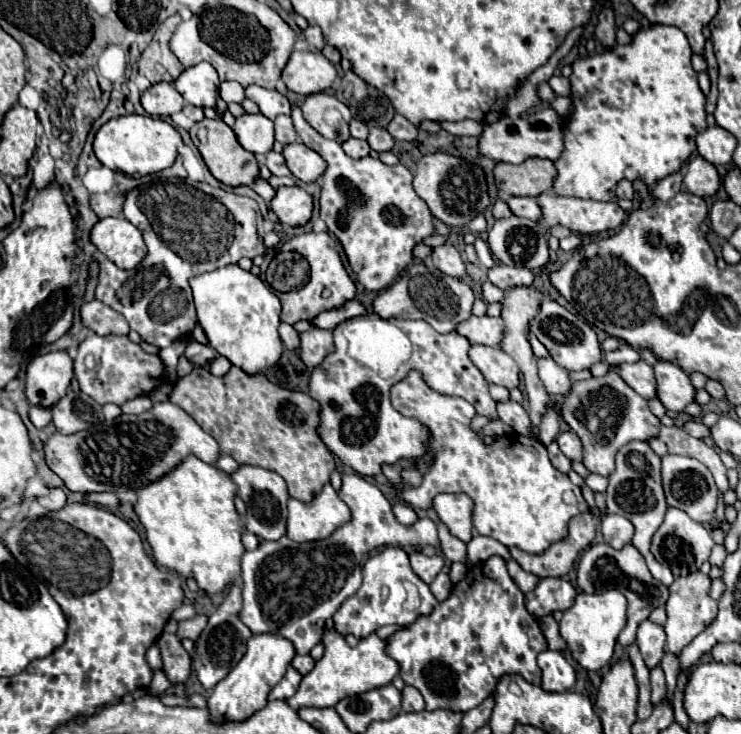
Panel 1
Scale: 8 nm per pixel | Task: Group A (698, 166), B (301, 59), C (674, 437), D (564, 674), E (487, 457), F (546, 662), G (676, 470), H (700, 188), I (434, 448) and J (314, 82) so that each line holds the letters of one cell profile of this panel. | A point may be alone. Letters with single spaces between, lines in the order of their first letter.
A H
B J
C
D F
E I
G

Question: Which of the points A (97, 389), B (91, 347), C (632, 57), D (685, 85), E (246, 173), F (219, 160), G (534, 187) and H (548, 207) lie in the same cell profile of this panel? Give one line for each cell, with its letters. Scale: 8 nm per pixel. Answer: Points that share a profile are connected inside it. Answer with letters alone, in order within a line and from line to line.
A B
C D
E F
G
H

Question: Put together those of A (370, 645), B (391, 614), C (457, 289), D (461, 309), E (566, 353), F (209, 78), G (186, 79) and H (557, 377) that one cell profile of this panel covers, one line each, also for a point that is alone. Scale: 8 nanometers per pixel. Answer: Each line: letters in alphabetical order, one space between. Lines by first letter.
A
B
C D
E
F G
H

